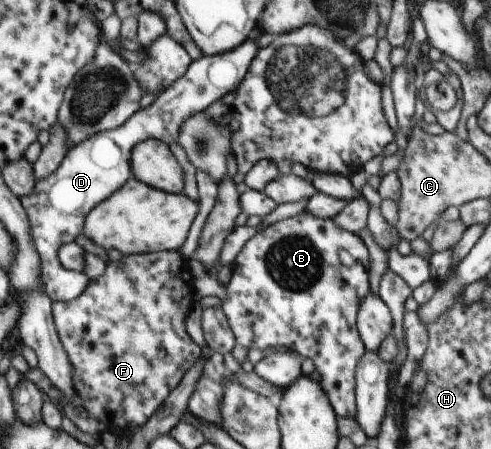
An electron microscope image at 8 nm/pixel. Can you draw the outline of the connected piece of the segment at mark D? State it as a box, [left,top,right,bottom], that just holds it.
[20,26,260,301]

